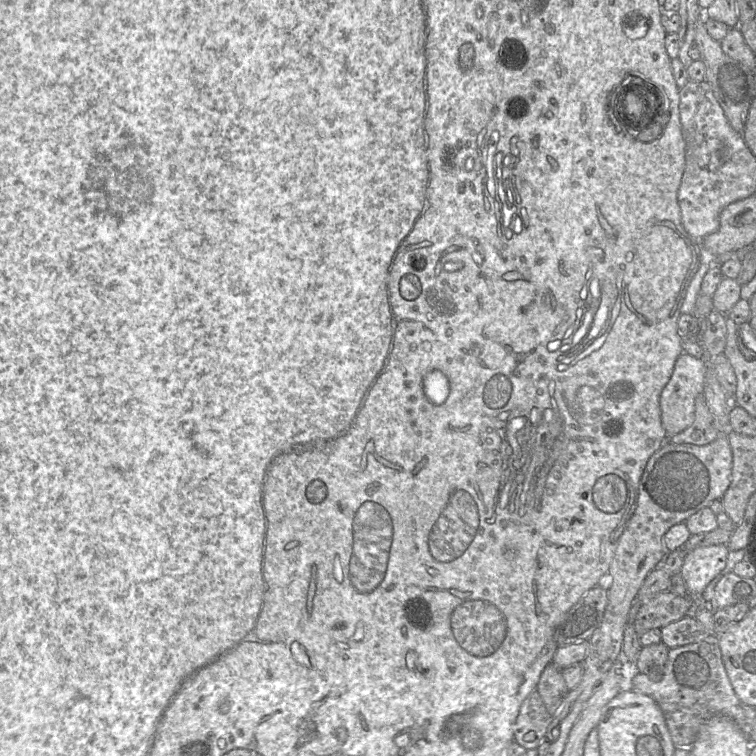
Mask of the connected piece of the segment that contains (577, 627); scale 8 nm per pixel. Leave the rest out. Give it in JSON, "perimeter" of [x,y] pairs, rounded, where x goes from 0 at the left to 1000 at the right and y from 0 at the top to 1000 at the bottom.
{"perimeter":[[[800,771],[778,780],[735,829],[733,843],[738,856],[778,848],[795,824],[803,796]]]}

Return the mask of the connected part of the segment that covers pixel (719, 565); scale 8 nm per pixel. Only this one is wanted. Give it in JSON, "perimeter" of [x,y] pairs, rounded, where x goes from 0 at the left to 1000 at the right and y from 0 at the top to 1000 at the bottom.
{"perimeter":[[[960,720],[926,722],[909,730],[901,751],[910,784],[921,798],[919,817],[938,839],[944,837],[944,808],[929,788],[935,774],[959,751],[966,726]]]}

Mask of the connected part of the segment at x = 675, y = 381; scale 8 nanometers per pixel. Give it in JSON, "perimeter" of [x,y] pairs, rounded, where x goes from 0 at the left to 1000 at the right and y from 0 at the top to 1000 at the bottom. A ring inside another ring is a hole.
{"perimeter":[[[902,467],[894,476],[886,503],[877,513],[873,522],[873,542],[876,562],[884,577],[897,574],[915,562],[919,554],[919,532],[922,525],[931,522],[931,505],[934,497],[934,480],[931,475],[919,474],[909,467]]]}

